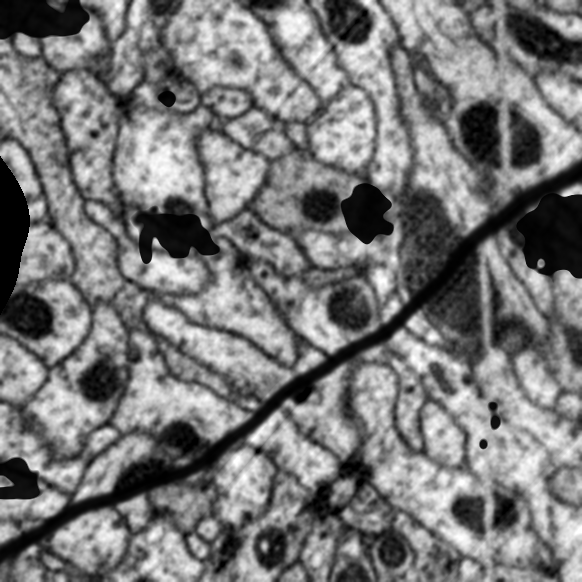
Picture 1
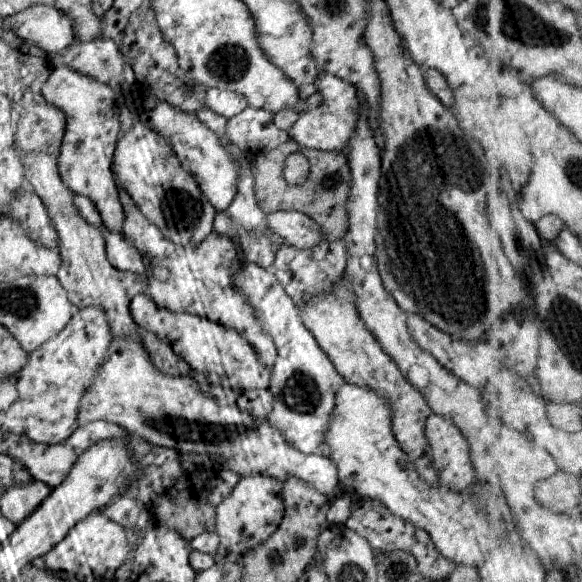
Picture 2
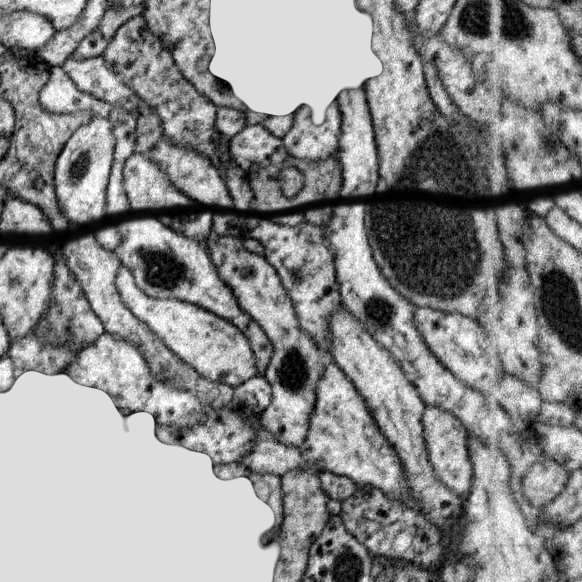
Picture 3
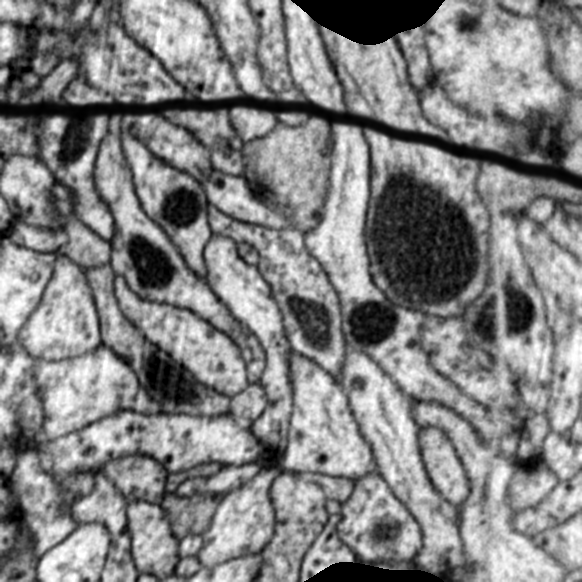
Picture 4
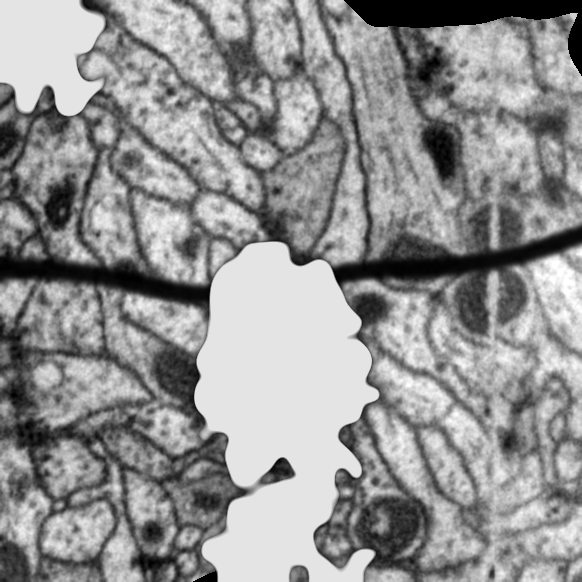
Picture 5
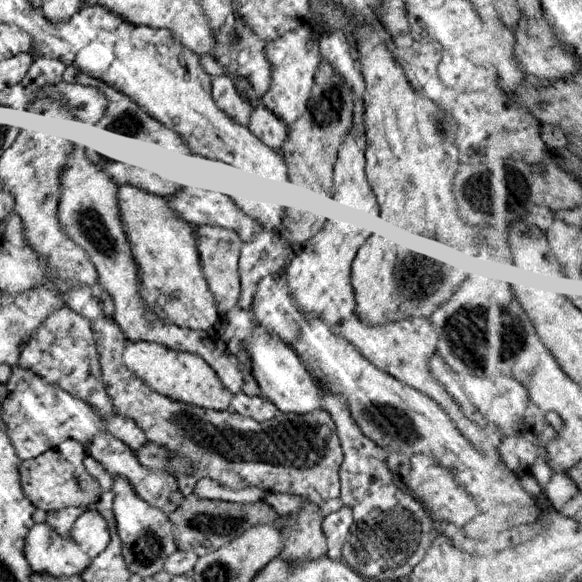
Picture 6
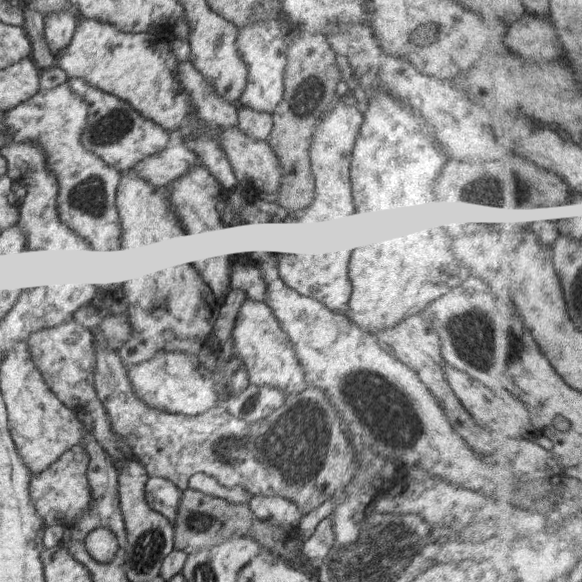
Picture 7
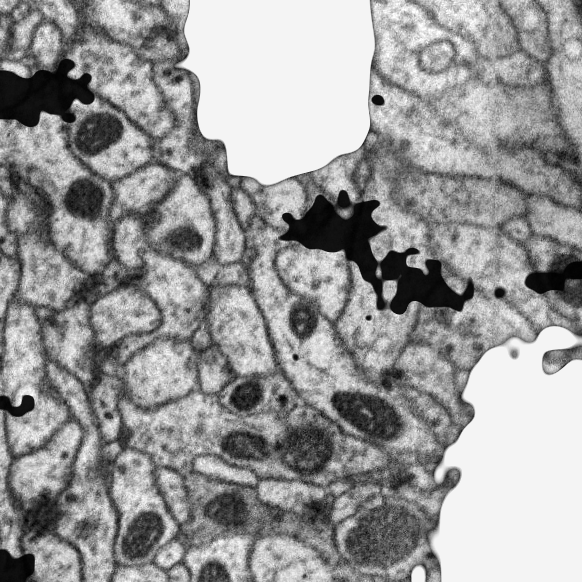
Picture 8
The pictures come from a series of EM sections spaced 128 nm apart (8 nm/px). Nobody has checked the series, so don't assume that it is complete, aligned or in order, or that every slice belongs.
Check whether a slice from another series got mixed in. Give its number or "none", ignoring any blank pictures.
none

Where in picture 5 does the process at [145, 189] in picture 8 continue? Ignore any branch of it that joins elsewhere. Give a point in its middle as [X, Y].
[219, 214]

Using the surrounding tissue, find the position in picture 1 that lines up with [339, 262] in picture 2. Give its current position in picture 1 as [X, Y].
[348, 276]

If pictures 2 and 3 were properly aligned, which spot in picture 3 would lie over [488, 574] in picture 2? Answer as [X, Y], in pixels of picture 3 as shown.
[487, 569]

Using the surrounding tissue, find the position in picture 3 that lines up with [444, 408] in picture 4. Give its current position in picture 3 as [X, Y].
[444, 403]

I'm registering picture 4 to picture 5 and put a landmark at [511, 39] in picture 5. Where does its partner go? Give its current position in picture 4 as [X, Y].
[507, 40]

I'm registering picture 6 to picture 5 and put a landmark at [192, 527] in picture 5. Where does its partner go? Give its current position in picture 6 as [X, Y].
[192, 551]

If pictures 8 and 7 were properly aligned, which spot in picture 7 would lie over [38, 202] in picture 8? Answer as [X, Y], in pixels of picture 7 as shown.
[37, 190]

